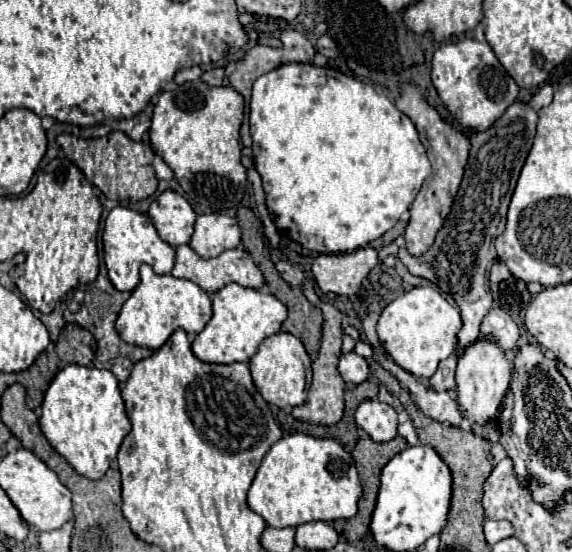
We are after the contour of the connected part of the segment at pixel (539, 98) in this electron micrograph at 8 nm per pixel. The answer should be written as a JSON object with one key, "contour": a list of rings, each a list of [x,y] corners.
{"contour":[[[544,84],[544,86],[534,94],[534,98],[532,98],[532,106],[534,106],[536,110],[540,110],[540,108],[548,106],[548,104],[552,102],[553,95],[553,87],[550,86],[550,84]]]}

